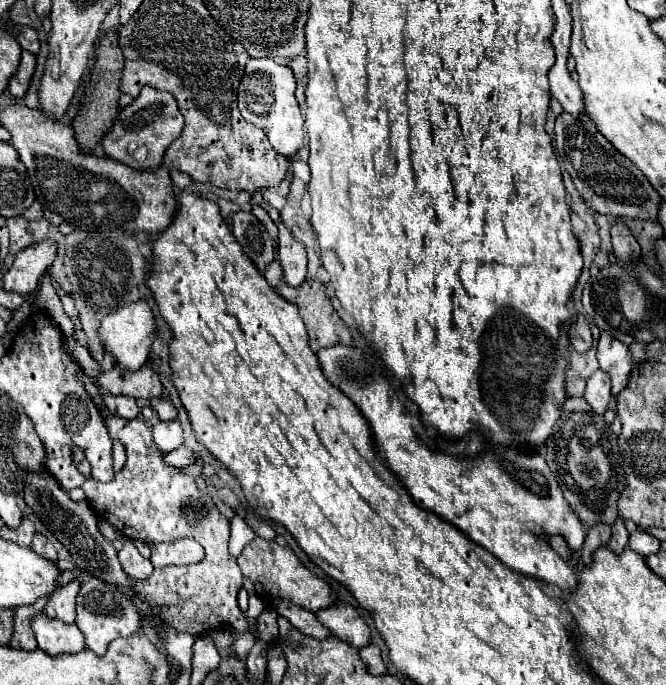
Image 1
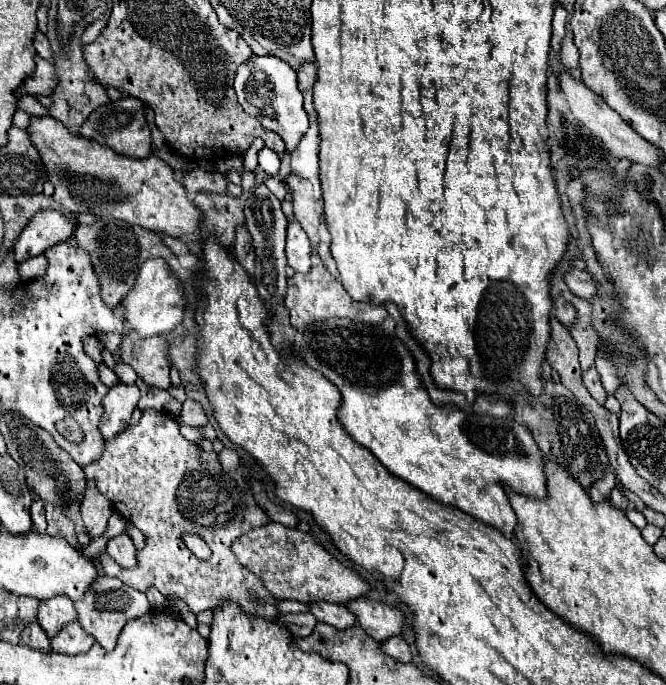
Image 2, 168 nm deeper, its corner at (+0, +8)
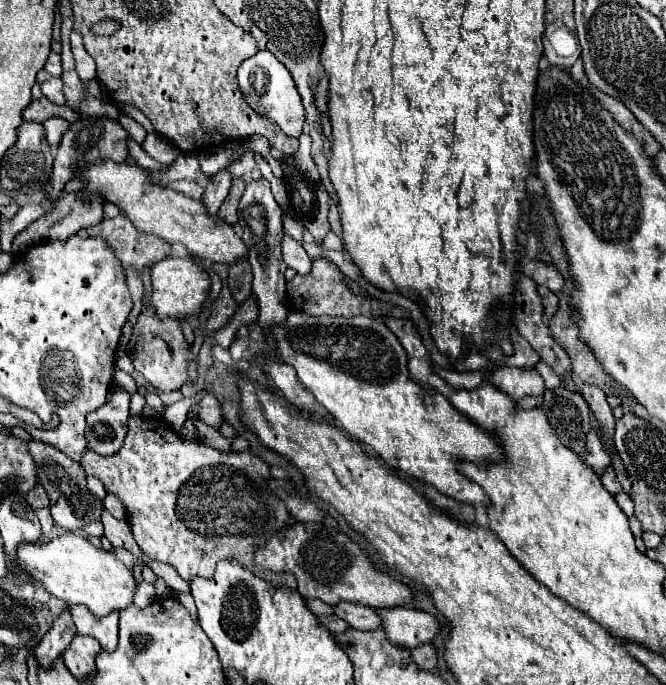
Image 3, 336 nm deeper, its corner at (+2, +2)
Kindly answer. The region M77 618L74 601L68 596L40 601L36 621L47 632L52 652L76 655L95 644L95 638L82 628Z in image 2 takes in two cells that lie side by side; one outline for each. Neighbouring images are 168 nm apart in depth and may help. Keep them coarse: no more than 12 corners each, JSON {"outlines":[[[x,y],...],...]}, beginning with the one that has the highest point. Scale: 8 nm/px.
{"outlines":[[[41,600],[37,622],[47,636],[78,618],[74,601]],[[77,619],[49,637],[52,652],[76,655],[95,644]]]}

